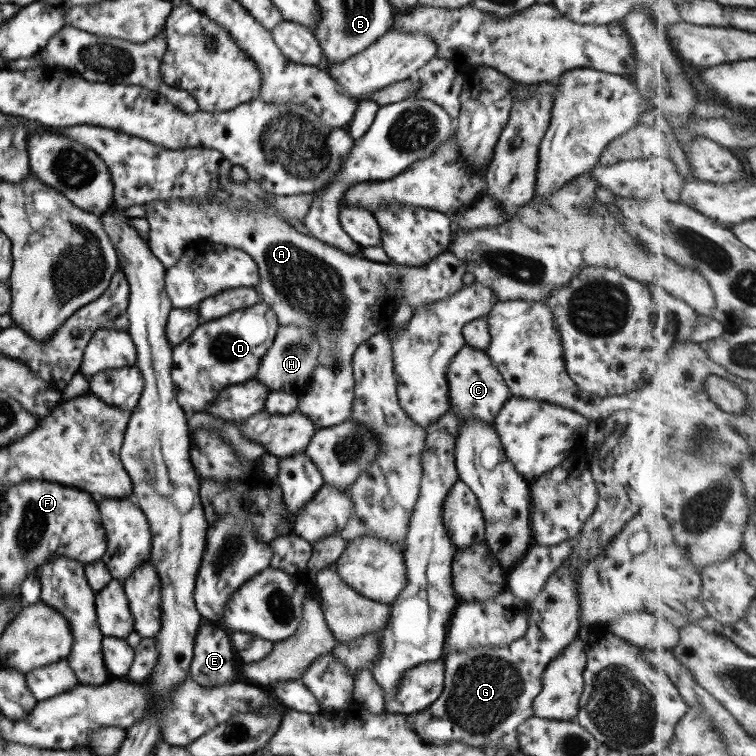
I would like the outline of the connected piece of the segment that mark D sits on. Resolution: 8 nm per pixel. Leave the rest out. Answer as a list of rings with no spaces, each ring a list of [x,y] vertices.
[[[260,302],[197,326],[186,340],[173,347],[171,376],[180,406],[189,415],[204,412],[220,391],[255,378],[260,359],[274,342],[279,325],[274,310]]]

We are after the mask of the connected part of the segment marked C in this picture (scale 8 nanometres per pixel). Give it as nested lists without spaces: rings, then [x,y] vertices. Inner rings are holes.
[[[464,345],[448,365],[446,378],[448,379],[449,410],[460,420],[475,418],[475,420],[490,423],[494,429],[493,421],[502,405],[511,397],[511,392],[487,353],[470,345]]]

